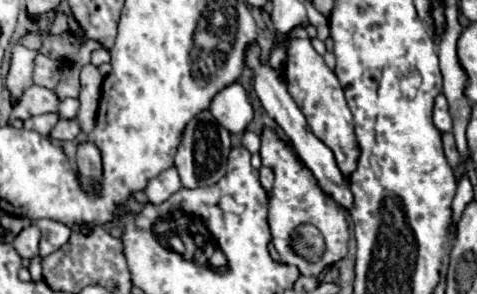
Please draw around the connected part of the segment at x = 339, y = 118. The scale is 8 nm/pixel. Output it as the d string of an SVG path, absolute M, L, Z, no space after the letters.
M291 38L289 40L287 64L285 64L285 80L287 80L289 94L293 96L295 104L303 112L303 116L307 118L307 124L309 124L311 132L325 146L329 146L333 150L335 160L339 164L339 170L343 172L343 176L349 178L349 174L355 170L355 160L359 156L359 152L355 152L353 116L351 116L351 110L349 110L349 106L345 102L343 88L341 88L335 72L331 72L325 66L323 58L315 52L309 38Z

